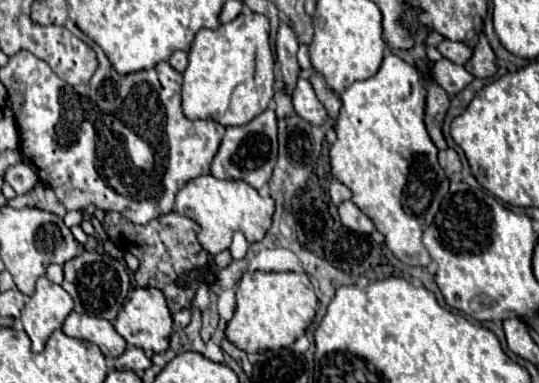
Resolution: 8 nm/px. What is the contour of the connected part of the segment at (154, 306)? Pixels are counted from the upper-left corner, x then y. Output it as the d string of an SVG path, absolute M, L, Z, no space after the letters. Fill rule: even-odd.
M133 288L127 296L127 302L121 306L113 326L129 344L145 350L151 356L155 352L165 352L169 348L173 318L165 304L163 294L157 288Z

